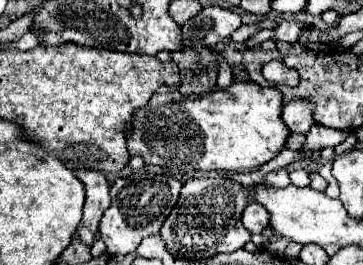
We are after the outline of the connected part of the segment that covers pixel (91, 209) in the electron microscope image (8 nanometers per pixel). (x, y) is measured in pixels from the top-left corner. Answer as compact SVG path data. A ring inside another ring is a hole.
M77 171L77 179L85 185L85 207L83 219L77 227L77 235L87 243L93 245L93 235L97 233L97 223L105 209L111 205L109 199L109 183L101 171Z

